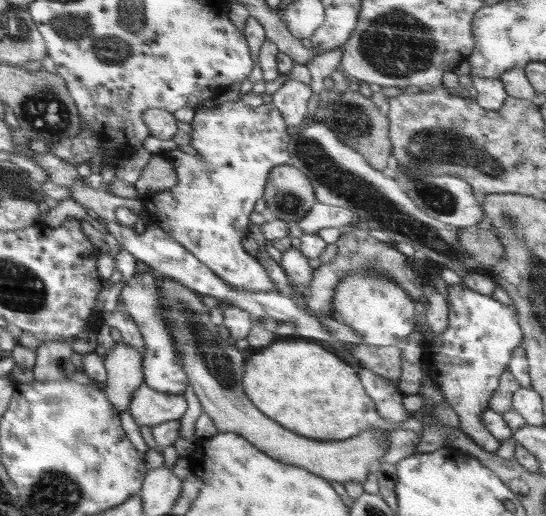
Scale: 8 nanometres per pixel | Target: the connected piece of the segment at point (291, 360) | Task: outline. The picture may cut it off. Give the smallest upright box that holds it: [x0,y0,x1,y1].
[242,338,423,441]

